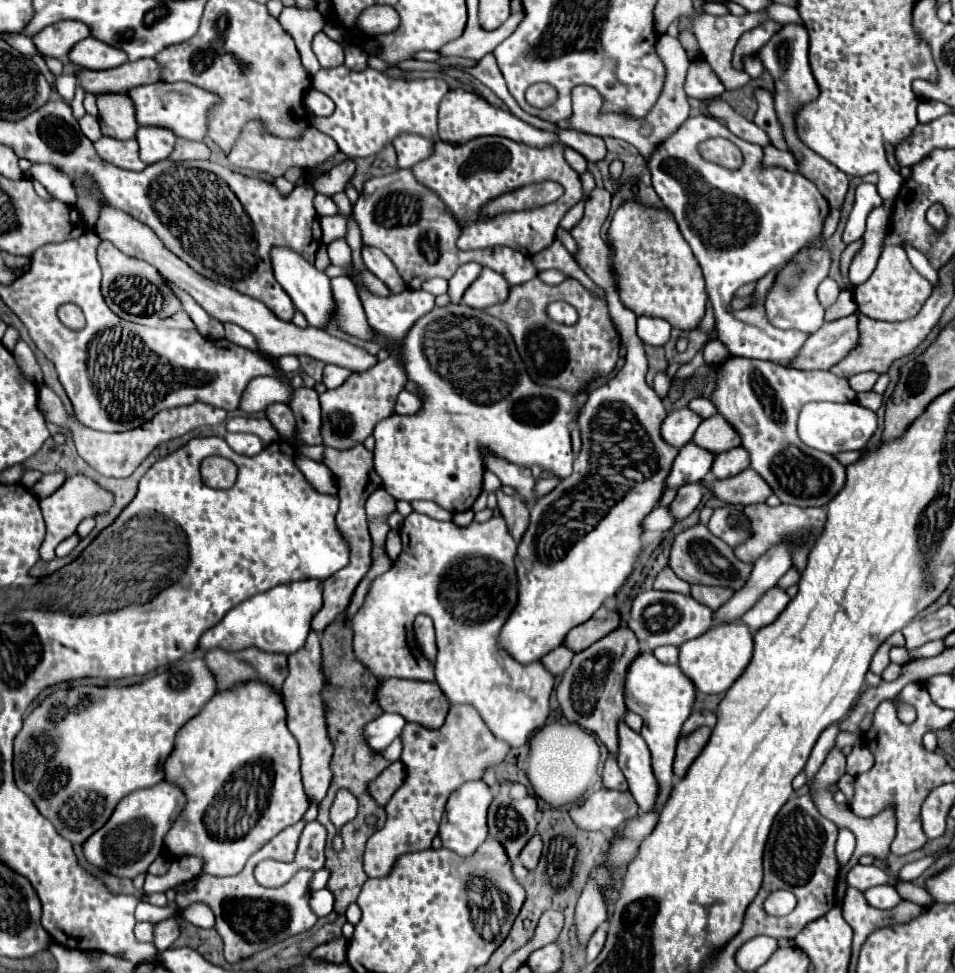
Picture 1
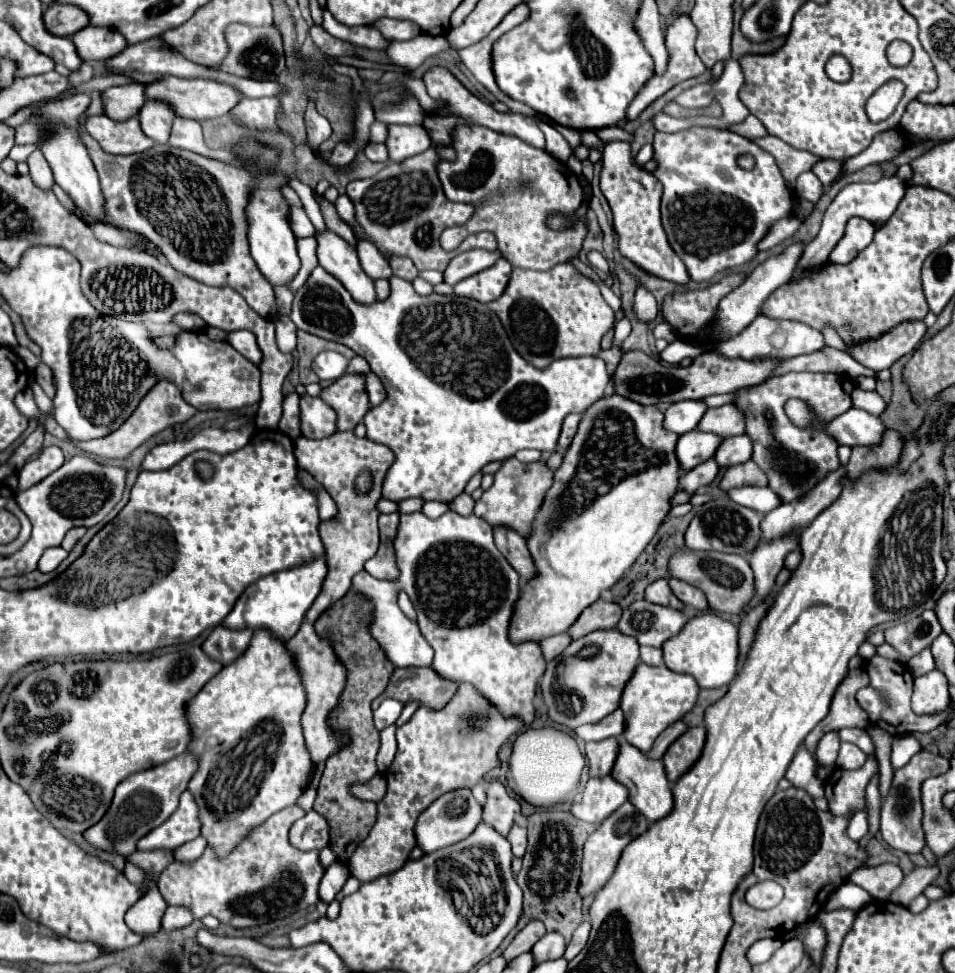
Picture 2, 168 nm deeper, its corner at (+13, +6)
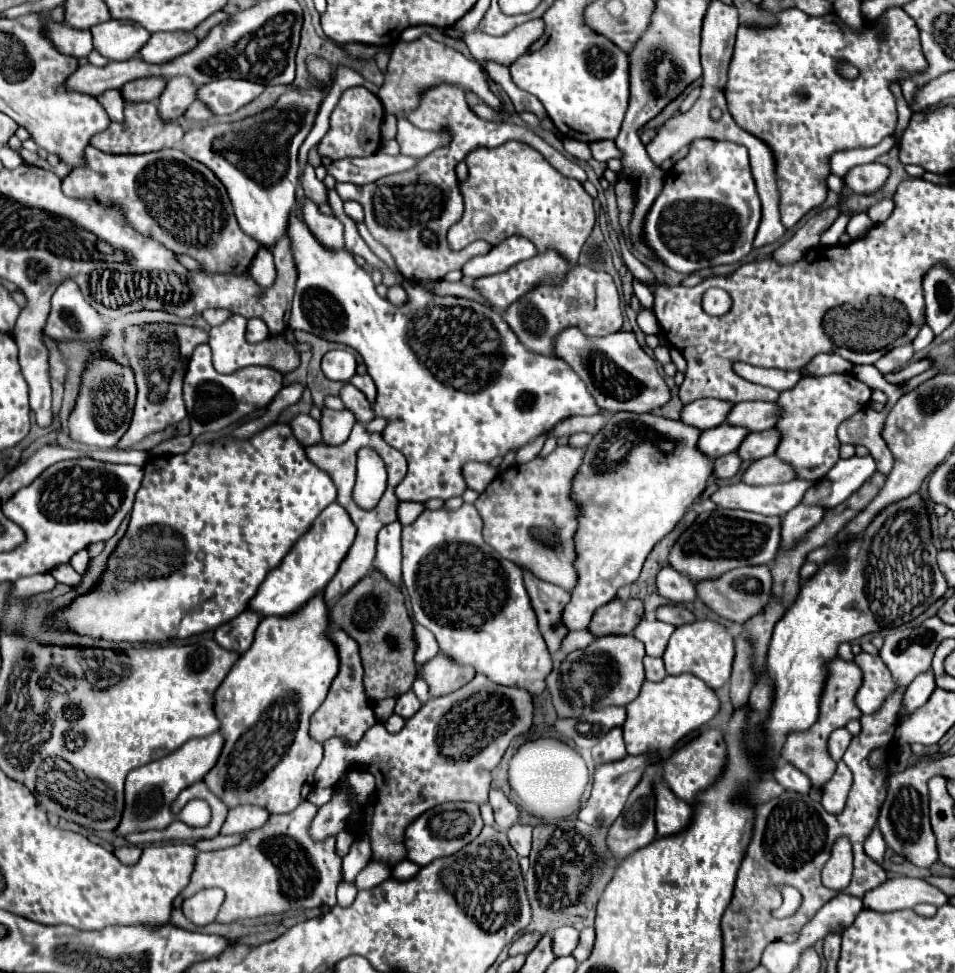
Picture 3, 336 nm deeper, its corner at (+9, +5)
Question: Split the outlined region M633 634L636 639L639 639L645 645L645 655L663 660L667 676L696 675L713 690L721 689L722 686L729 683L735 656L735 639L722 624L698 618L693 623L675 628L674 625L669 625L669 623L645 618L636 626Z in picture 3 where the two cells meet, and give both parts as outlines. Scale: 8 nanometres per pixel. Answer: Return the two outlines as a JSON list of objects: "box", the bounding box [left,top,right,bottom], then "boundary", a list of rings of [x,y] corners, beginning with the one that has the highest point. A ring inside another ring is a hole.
[{"box":[633,618,674,658],"boundary":[[[645,618],[636,626],[633,634],[636,639],[639,639],[645,645],[645,655],[662,658],[668,640],[674,631],[674,625]]]},{"box":[662,619,735,690],"boundary":[[[699,619],[688,625],[675,628],[668,640],[662,660],[667,676],[692,674],[702,679],[713,690],[729,683],[735,656],[735,639],[716,621]]]}]

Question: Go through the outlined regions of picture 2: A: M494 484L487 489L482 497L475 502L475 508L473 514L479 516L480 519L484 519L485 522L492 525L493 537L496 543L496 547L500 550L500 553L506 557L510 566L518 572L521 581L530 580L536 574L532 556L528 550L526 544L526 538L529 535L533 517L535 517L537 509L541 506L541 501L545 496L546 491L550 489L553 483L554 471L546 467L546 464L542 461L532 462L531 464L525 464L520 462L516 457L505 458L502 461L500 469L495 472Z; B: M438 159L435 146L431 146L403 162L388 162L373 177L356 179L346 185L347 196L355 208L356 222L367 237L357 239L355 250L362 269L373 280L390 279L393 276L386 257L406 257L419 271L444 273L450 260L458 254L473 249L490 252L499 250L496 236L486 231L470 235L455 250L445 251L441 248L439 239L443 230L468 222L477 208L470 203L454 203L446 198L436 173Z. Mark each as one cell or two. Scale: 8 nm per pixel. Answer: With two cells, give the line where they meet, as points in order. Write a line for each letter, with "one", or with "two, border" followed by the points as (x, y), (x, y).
A: two, border (492, 526), (499, 524), (512, 527), (525, 539)
B: two, border (366, 238), (376, 248), (386, 256)

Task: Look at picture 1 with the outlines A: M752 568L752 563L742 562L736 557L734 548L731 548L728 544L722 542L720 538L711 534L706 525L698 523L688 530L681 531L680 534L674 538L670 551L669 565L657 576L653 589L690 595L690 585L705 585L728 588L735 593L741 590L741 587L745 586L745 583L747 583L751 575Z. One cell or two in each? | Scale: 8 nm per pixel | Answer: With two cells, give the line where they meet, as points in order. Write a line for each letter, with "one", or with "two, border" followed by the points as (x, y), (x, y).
A: two, border (668, 566), (678, 577), (690, 584)

